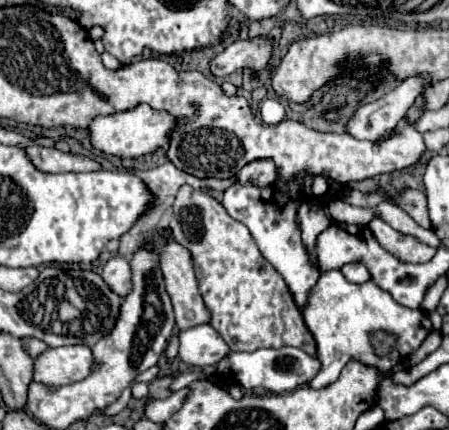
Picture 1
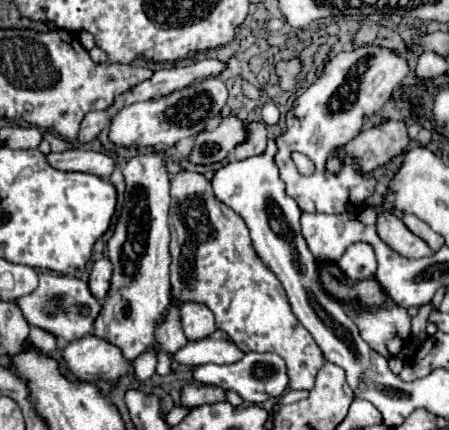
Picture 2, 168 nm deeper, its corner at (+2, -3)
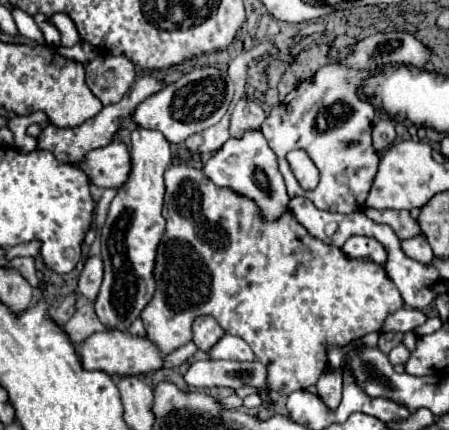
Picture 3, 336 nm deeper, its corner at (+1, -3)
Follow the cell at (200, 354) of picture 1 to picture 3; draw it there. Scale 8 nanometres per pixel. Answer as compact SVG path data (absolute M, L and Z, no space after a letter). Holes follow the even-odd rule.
M225 334L211 350L209 350L209 358L211 360L255 360L253 350L249 348L249 344L233 334Z

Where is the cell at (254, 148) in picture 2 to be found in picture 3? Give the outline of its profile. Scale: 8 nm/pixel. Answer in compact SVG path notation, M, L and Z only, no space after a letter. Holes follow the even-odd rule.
M241 98L231 114L231 136L241 136L241 132L247 132L249 128L261 130L261 124L265 120L263 108L253 102L253 98Z

